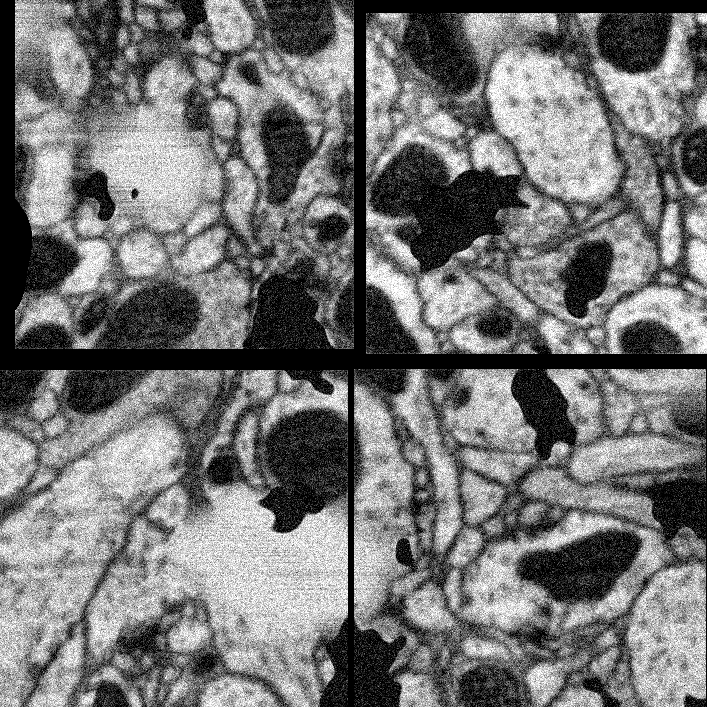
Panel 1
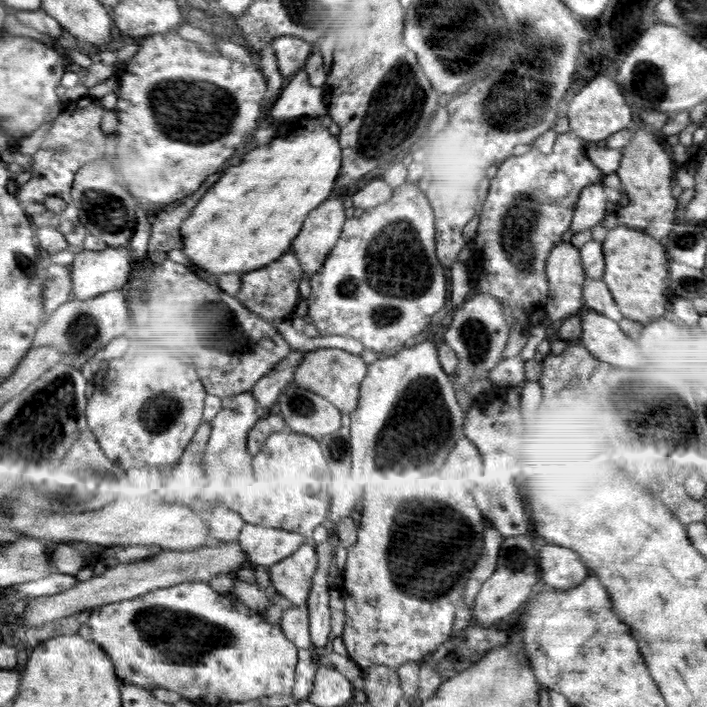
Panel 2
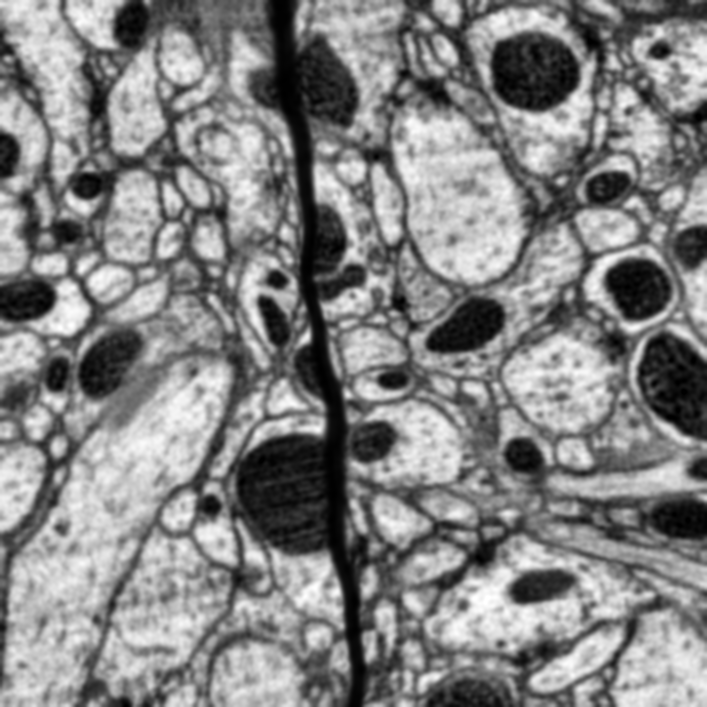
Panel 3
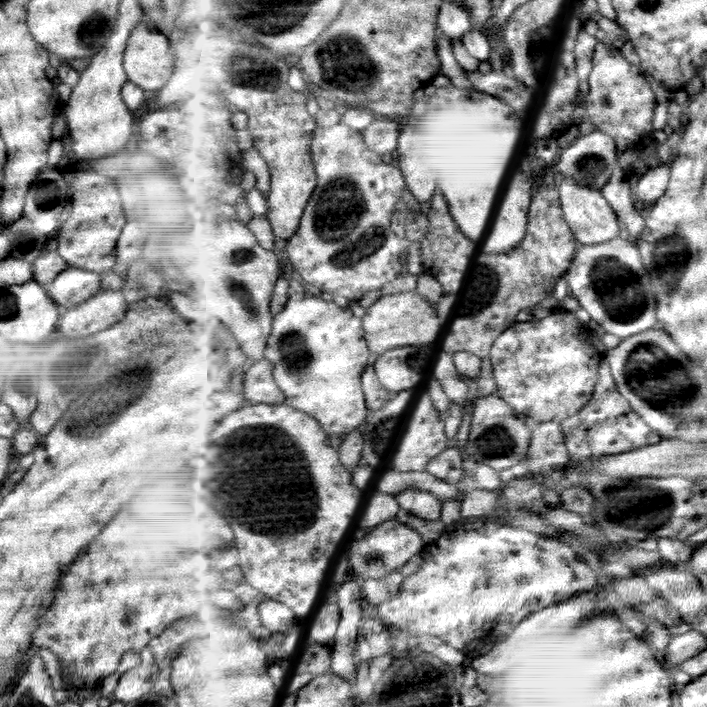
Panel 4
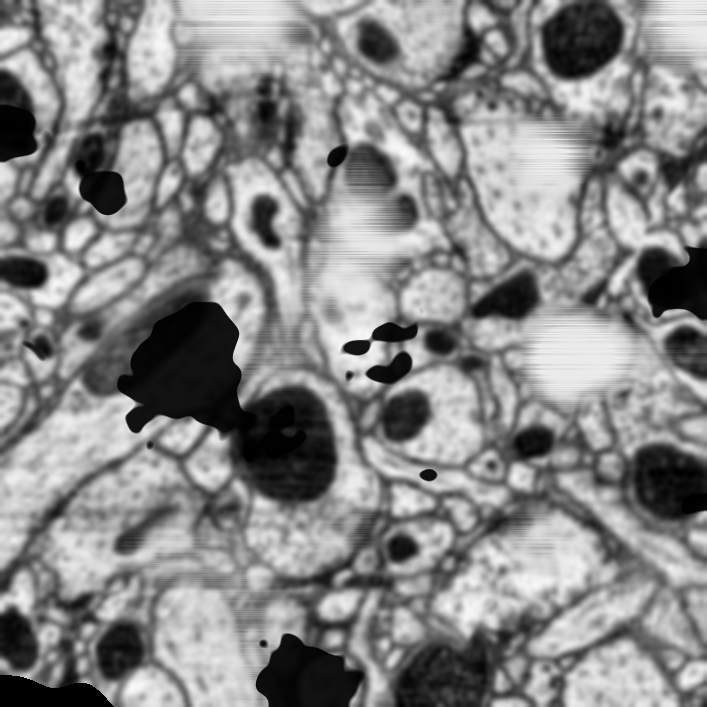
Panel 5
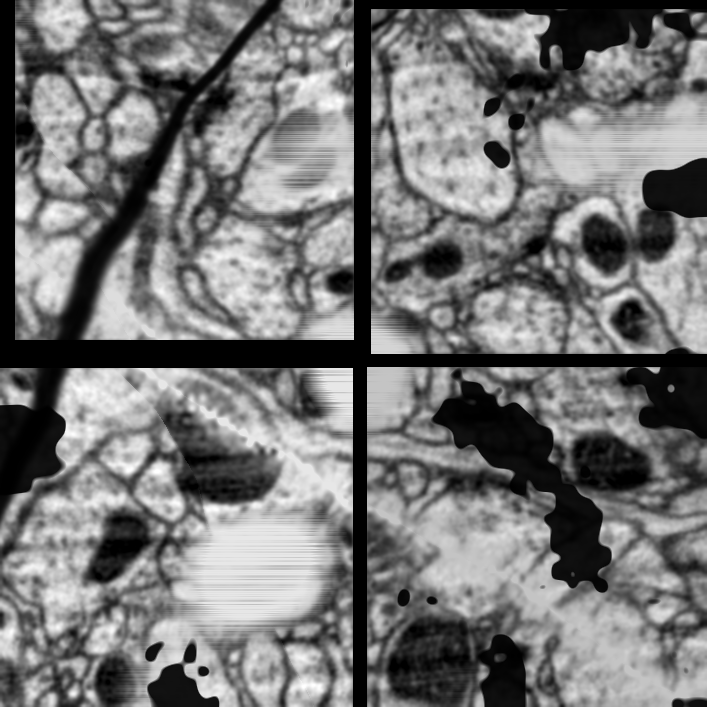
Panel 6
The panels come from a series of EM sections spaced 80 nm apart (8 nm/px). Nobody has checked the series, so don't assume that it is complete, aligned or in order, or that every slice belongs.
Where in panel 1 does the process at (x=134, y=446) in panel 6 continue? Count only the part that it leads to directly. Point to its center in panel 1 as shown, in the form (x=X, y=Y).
(x=171, y=507)

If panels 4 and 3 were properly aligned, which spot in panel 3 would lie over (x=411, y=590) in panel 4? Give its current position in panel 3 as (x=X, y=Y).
(x=454, y=606)

